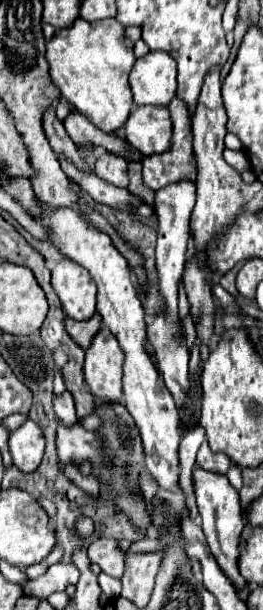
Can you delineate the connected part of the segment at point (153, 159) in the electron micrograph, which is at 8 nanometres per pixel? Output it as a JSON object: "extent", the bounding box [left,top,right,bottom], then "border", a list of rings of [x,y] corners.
{"extent":[141,98,197,190],"border":[[[173,98],[169,102],[171,122],[173,122],[173,138],[171,138],[171,150],[167,154],[151,154],[141,160],[143,164],[143,182],[151,190],[159,190],[161,186],[167,186],[171,182],[183,180],[183,178],[195,178],[197,176],[197,164],[193,158],[193,138],[189,130],[189,112],[187,106]]]}

